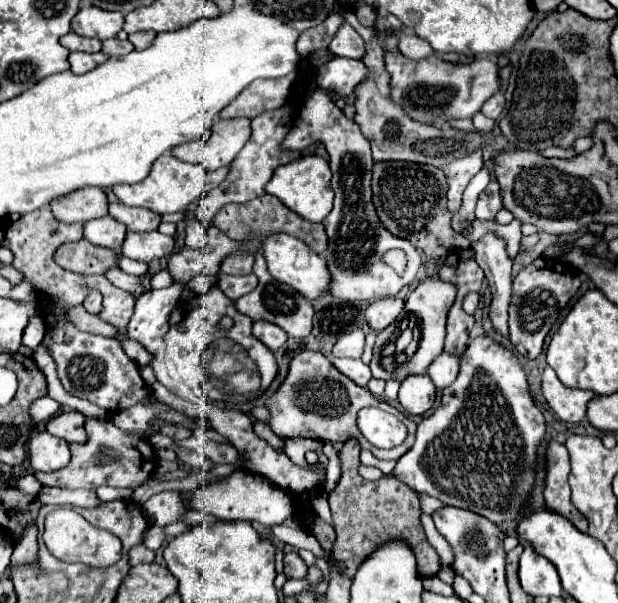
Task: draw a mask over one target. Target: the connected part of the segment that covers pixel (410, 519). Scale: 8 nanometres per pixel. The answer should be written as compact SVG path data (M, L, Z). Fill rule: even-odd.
M348 440L340 450L340 466L342 476L336 488L328 494L332 522L336 530L336 542L330 556L336 562L336 568L342 576L352 578L360 562L380 544L388 540L404 540L412 546L418 558L418 572L420 576L434 576L440 570L440 560L434 548L426 542L422 524L420 524L420 502L418 494L408 488L406 484L384 476L382 480L368 482L358 474L360 466L360 446L356 440Z

